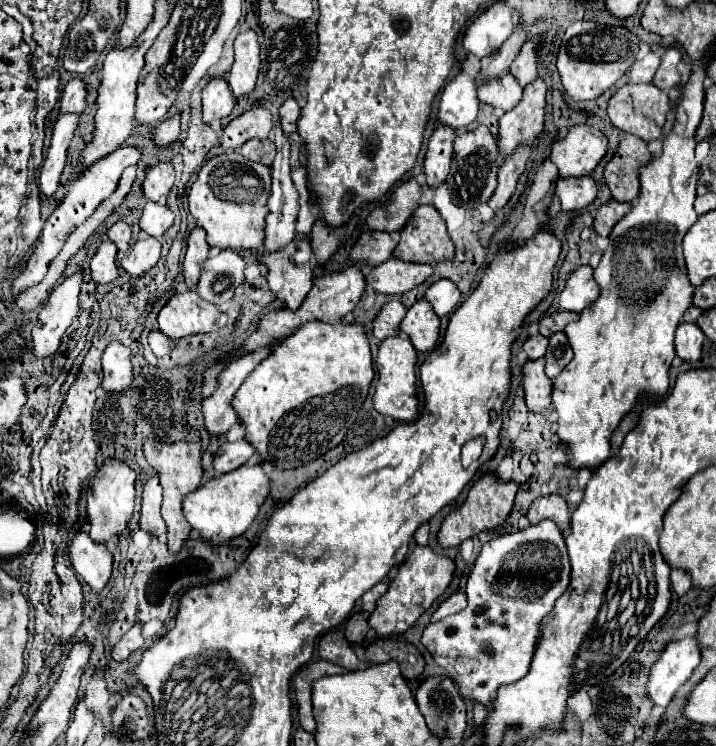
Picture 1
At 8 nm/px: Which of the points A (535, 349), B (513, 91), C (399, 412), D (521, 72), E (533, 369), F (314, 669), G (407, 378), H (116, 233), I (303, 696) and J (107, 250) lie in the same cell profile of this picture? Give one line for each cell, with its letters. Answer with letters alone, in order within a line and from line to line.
A
B
C G
D
E
F I
H
J

